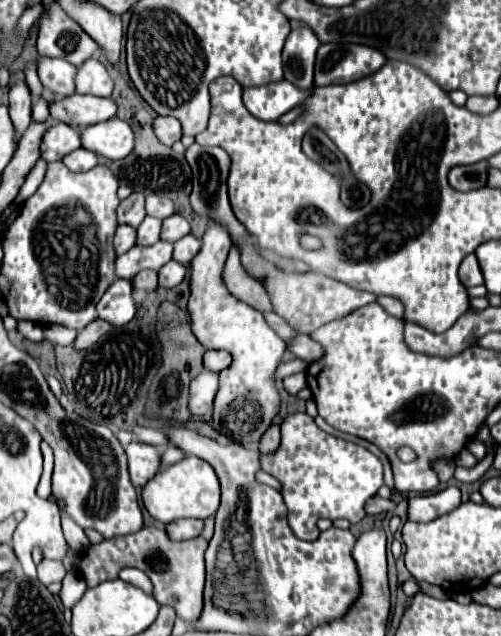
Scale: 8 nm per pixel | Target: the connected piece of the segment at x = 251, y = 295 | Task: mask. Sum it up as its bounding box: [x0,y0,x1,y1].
[223,247,271,311]

